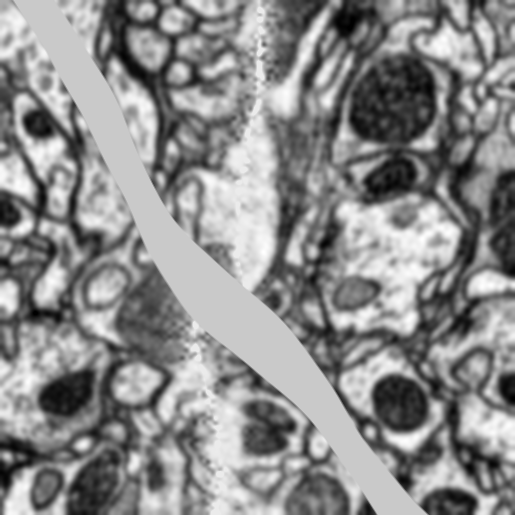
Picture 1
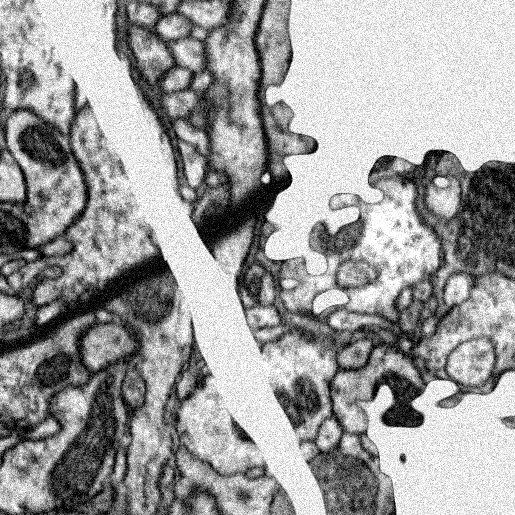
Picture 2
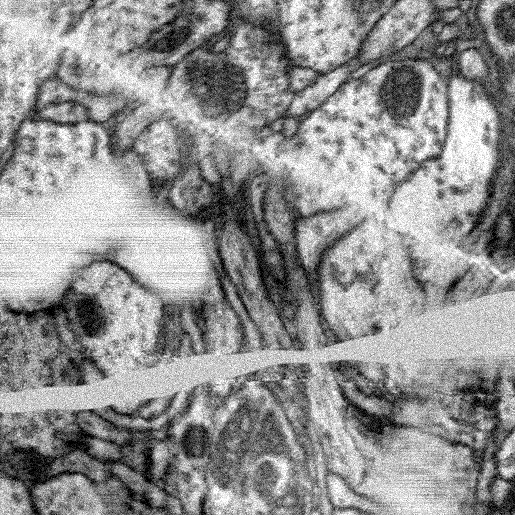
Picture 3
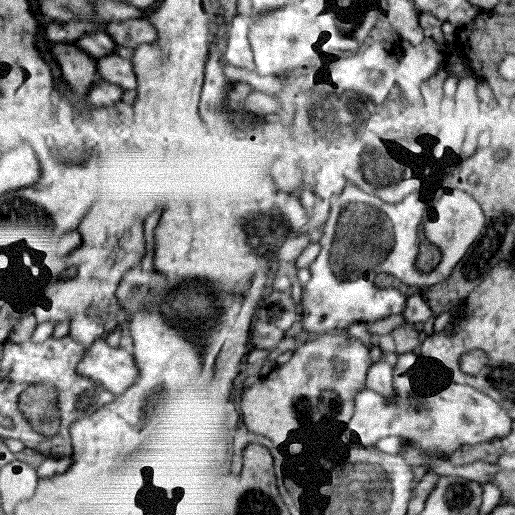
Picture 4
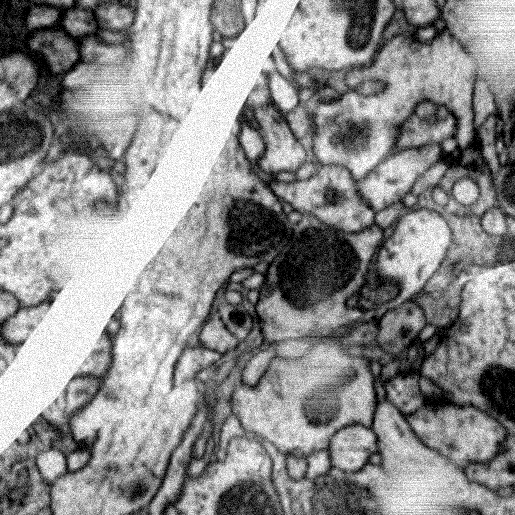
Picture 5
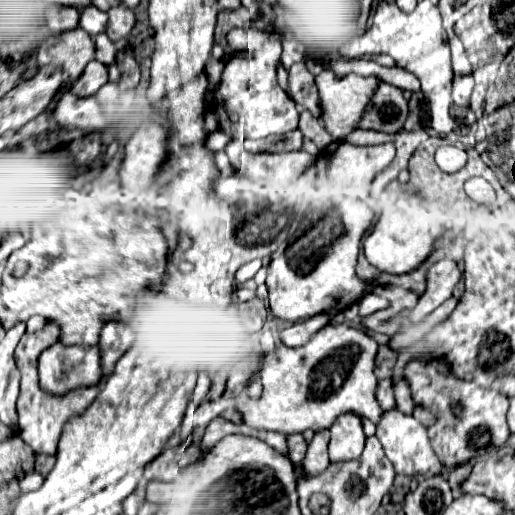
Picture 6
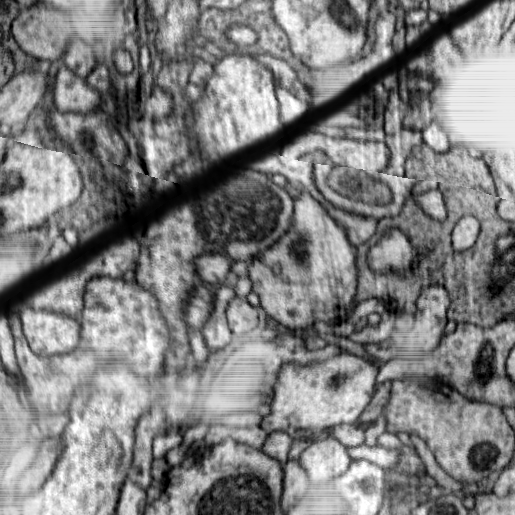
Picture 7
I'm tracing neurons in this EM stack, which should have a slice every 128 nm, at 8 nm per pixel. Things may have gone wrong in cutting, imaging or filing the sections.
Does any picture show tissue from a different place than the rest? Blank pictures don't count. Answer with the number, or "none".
3

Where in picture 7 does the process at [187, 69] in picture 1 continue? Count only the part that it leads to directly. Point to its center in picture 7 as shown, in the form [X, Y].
[81, 60]

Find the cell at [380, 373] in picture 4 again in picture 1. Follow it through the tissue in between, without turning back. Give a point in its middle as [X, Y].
[363, 348]

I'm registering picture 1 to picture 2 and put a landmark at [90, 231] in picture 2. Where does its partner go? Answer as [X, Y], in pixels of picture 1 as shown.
[77, 214]

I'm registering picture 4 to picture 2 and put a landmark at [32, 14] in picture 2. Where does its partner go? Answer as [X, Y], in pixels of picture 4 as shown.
[14, 15]

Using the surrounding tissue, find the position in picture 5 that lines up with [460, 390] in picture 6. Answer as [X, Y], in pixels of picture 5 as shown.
[474, 419]

